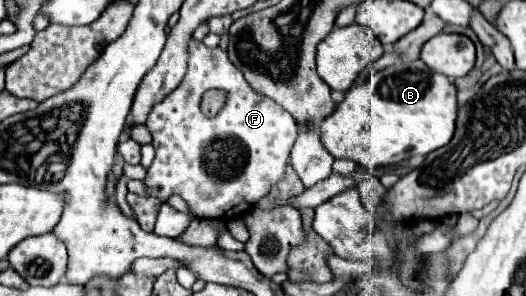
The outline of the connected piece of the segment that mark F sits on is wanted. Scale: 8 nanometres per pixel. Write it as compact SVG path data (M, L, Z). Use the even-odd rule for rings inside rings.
M195 39L189 41L187 73L181 85L171 91L159 105L155 105L151 117L147 119L147 129L153 135L155 147L155 159L143 179L149 197L167 203L171 195L179 195L187 203L189 213L197 219L232 219L248 213L269 193L271 185L281 181L291 147L297 139L297 123L291 113L287 113L275 101L253 91L243 73L231 65L225 51L219 47L209 49ZM209 89L221 89L227 95L225 107L215 117L205 117L201 113L201 97Z

